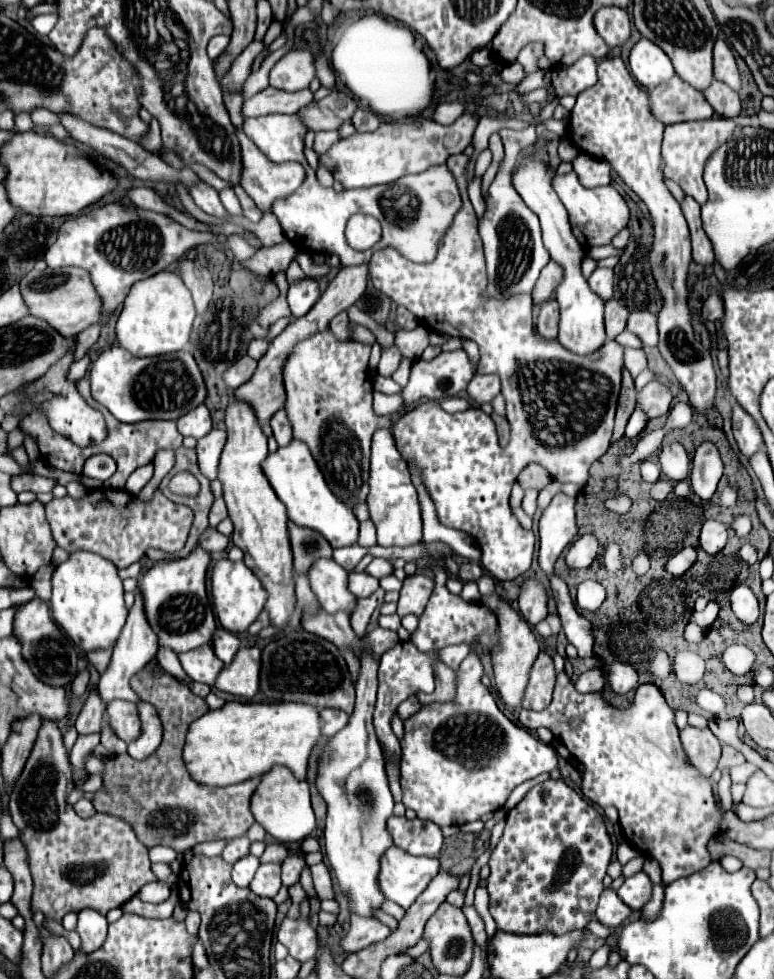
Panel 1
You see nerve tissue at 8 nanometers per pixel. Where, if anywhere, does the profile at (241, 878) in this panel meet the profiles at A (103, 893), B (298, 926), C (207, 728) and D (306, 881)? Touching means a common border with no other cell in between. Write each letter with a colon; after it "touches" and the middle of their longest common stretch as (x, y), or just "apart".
A: apart
B: apart
C: apart
D: apart

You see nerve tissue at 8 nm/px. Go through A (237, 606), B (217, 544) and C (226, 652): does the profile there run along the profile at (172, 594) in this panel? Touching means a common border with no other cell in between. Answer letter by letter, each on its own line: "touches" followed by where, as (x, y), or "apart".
A: touches (213, 611)
B: touches (204, 549)
C: touches (212, 634)

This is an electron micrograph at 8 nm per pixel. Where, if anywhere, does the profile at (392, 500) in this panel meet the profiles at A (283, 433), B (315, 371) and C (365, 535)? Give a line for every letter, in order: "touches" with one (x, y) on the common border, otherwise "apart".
A: apart
B: touches (369, 460)
C: touches (375, 530)

